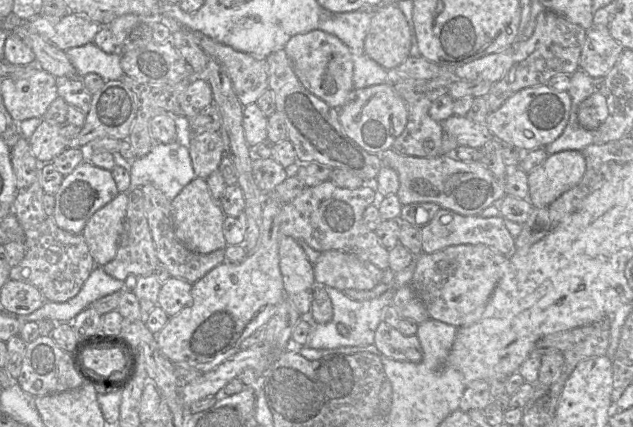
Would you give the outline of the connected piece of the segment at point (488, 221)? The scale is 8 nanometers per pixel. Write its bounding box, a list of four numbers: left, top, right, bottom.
[420,208,515,256]

